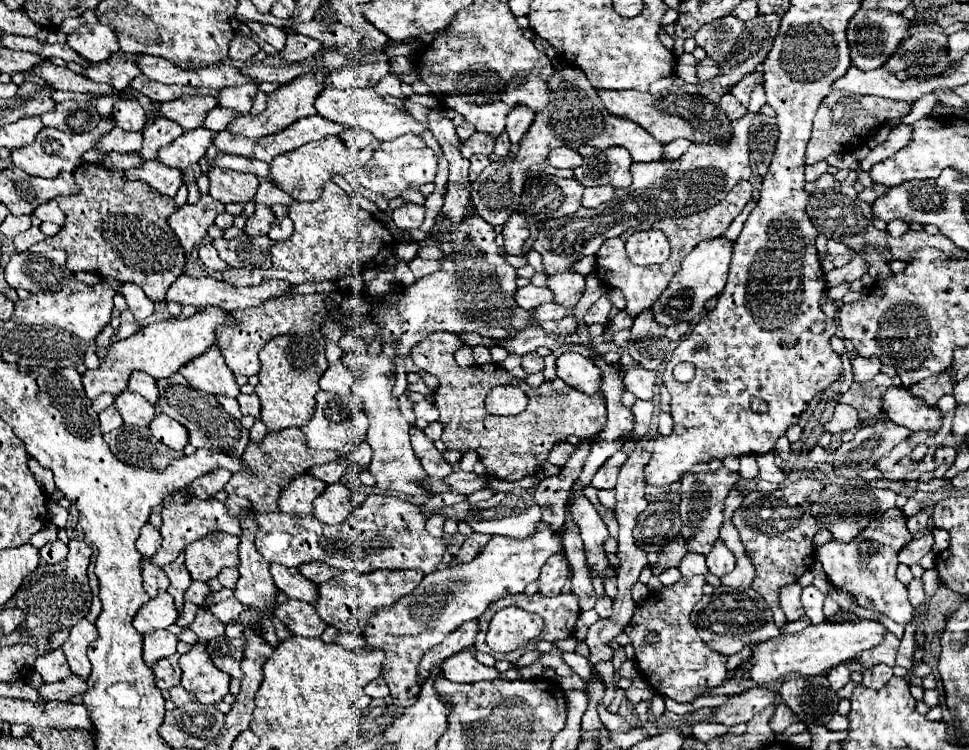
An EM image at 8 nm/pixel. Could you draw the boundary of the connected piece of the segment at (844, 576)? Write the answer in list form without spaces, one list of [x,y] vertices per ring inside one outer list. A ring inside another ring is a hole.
[[[891,508],[869,522],[869,526],[855,536],[851,542],[839,542],[829,540],[821,548],[815,550],[815,558],[821,562],[829,582],[855,596],[855,602],[861,608],[879,610],[885,616],[889,616],[895,622],[907,624],[913,618],[913,606],[907,600],[907,588],[901,584],[895,576],[895,570],[899,566],[897,554],[899,550],[911,542],[913,536],[907,530],[907,516],[901,508]]]

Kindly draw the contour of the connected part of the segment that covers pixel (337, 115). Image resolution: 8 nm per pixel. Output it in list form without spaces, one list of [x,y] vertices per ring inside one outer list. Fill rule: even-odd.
[[[327,88],[325,92],[321,92],[321,96],[317,98],[317,110],[319,116],[337,122],[345,128],[351,126],[359,126],[367,132],[371,132],[373,136],[381,141],[389,141],[401,134],[417,134],[421,136],[425,132],[425,126],[421,122],[417,122],[409,112],[399,110],[397,106],[385,102],[379,94],[371,92],[371,90],[337,90],[337,88]]]

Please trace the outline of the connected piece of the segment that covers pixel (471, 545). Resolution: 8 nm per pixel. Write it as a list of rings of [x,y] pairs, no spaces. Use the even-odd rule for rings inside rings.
[[[473,532],[473,534],[465,540],[465,544],[461,546],[461,550],[459,550],[459,554],[457,554],[457,560],[459,560],[459,562],[473,560],[473,558],[483,550],[483,546],[485,546],[489,540],[491,540],[491,536],[489,536],[489,534]]]

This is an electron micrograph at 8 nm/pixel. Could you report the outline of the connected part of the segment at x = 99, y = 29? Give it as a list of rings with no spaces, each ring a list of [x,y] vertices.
[[[83,24],[67,36],[67,44],[89,62],[105,62],[119,52],[115,32],[105,24]]]

